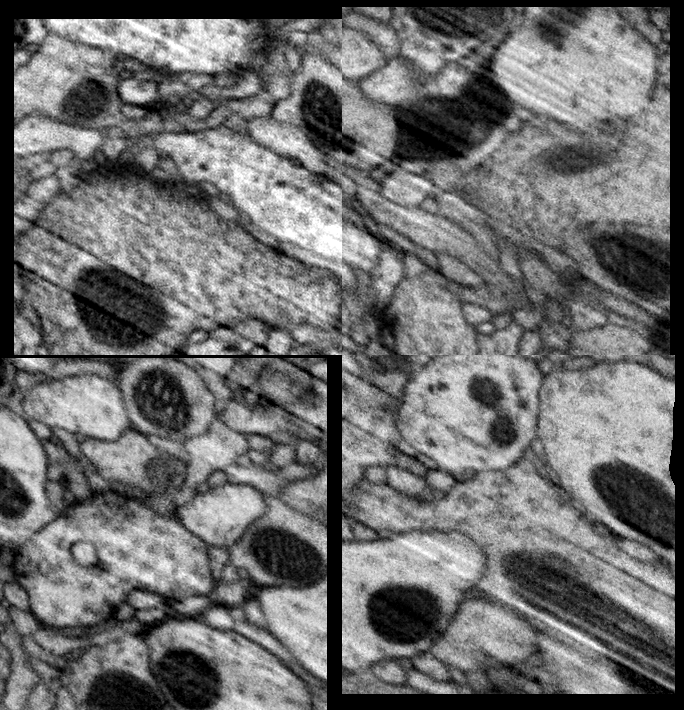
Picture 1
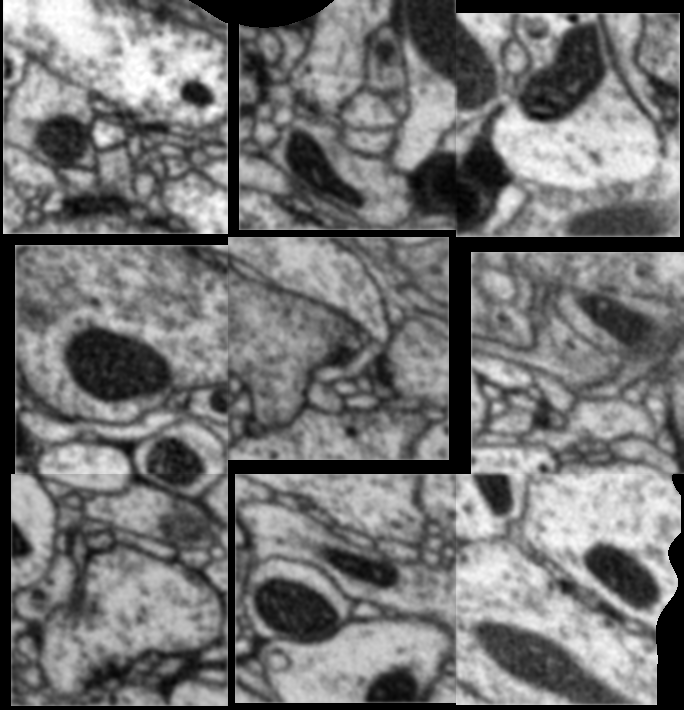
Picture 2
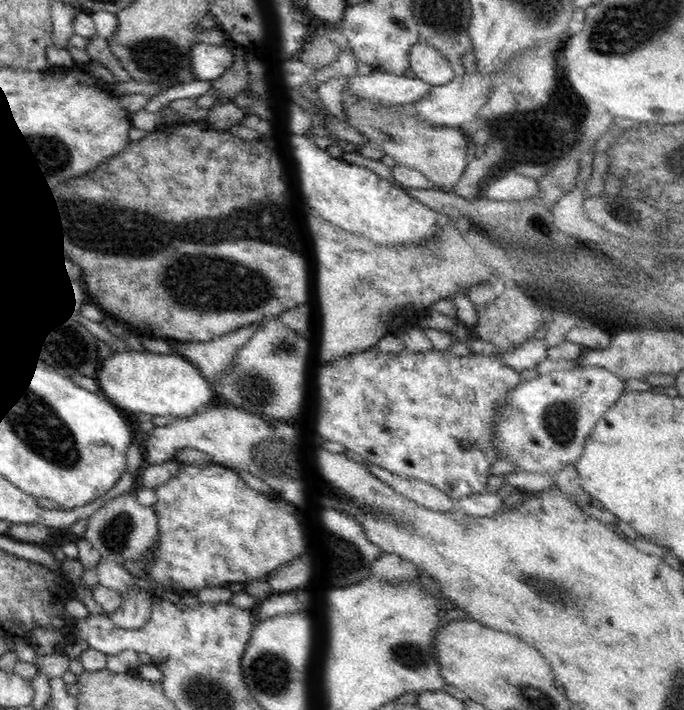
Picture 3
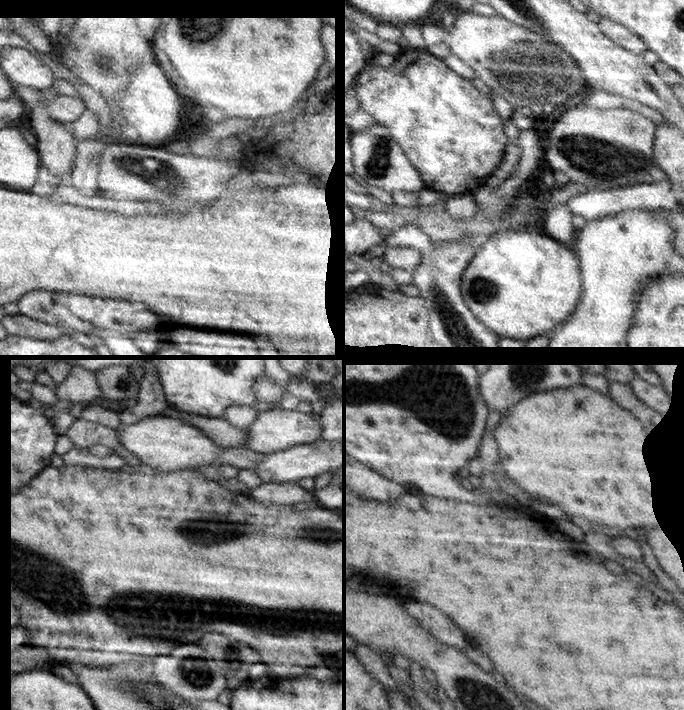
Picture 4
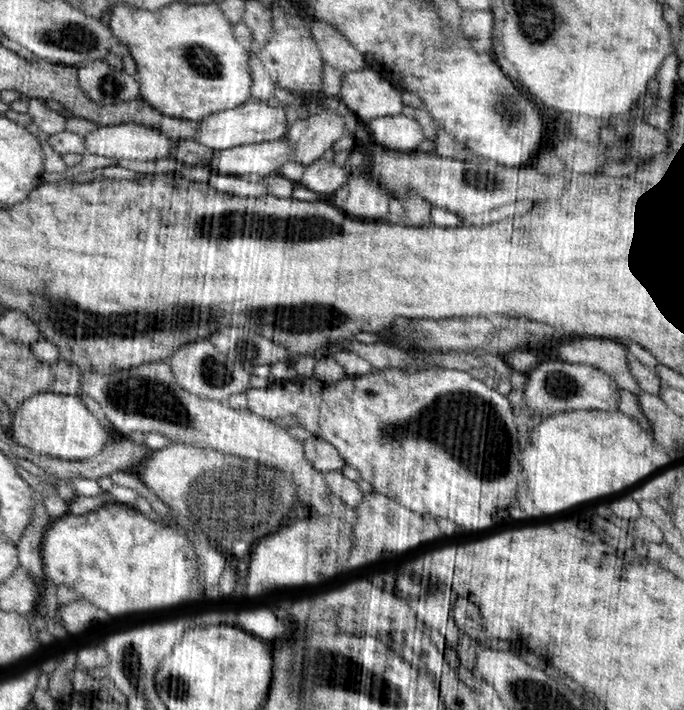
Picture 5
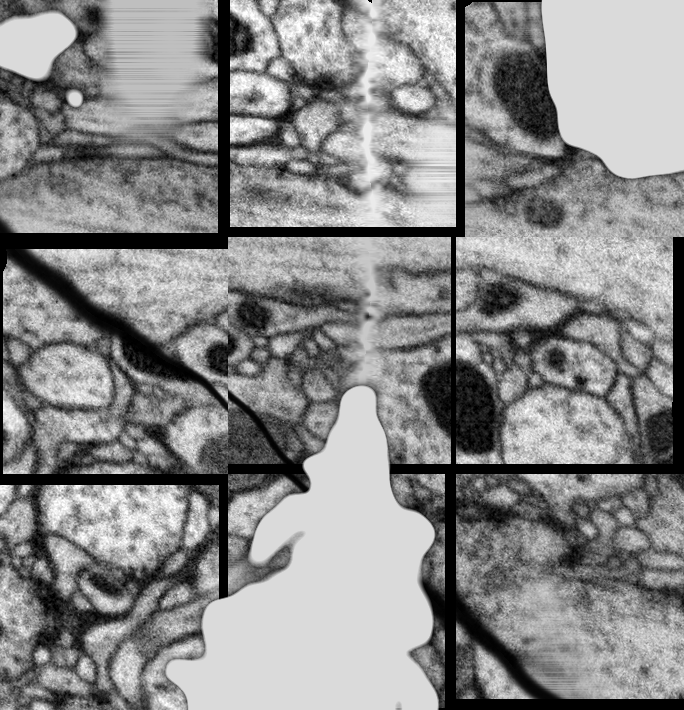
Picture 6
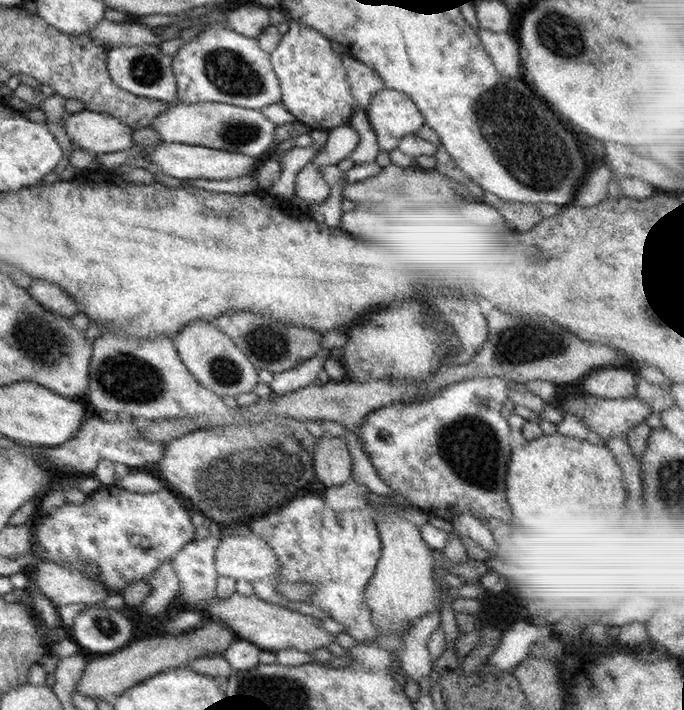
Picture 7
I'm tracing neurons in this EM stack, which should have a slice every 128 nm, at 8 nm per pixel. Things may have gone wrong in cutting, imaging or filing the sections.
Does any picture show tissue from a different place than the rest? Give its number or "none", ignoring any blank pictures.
none

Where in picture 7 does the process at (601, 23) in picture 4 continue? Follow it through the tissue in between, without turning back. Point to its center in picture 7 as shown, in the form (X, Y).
(331, 461)

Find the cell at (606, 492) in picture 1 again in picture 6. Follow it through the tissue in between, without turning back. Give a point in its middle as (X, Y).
(559, 447)

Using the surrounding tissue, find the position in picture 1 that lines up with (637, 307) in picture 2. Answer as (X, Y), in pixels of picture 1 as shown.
(622, 231)

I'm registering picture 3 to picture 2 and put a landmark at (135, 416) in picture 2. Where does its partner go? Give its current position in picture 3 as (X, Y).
(215, 333)

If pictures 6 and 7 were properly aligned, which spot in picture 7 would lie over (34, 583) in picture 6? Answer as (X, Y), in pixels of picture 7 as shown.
(24, 610)

